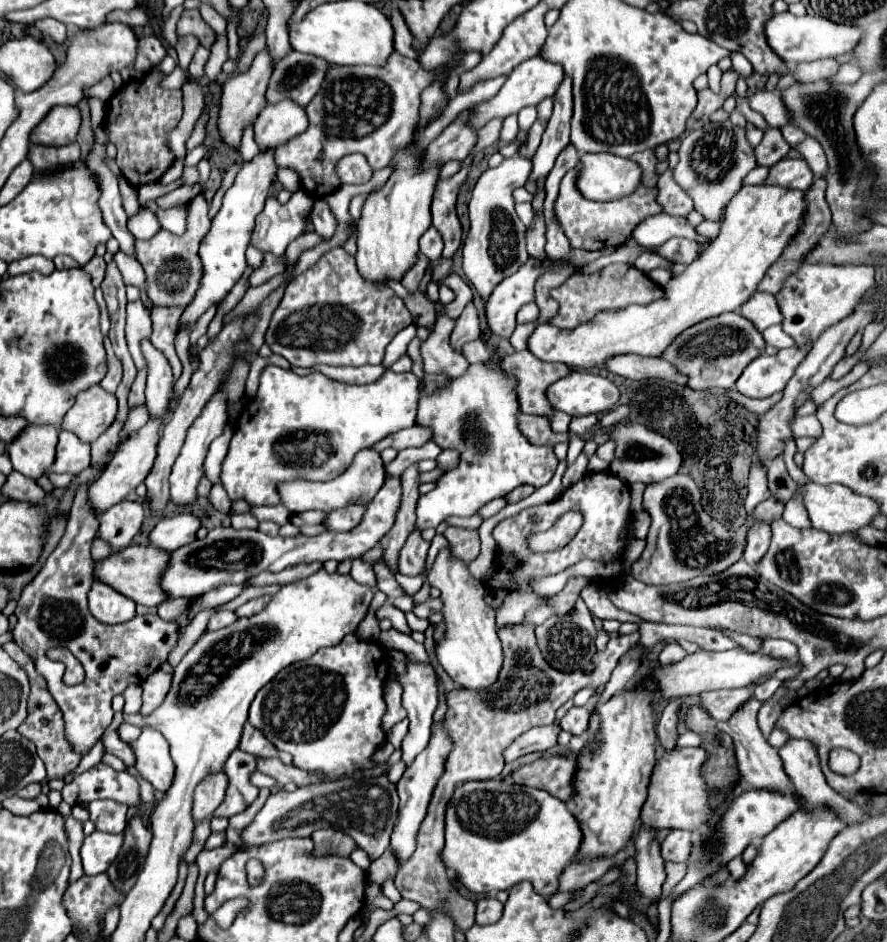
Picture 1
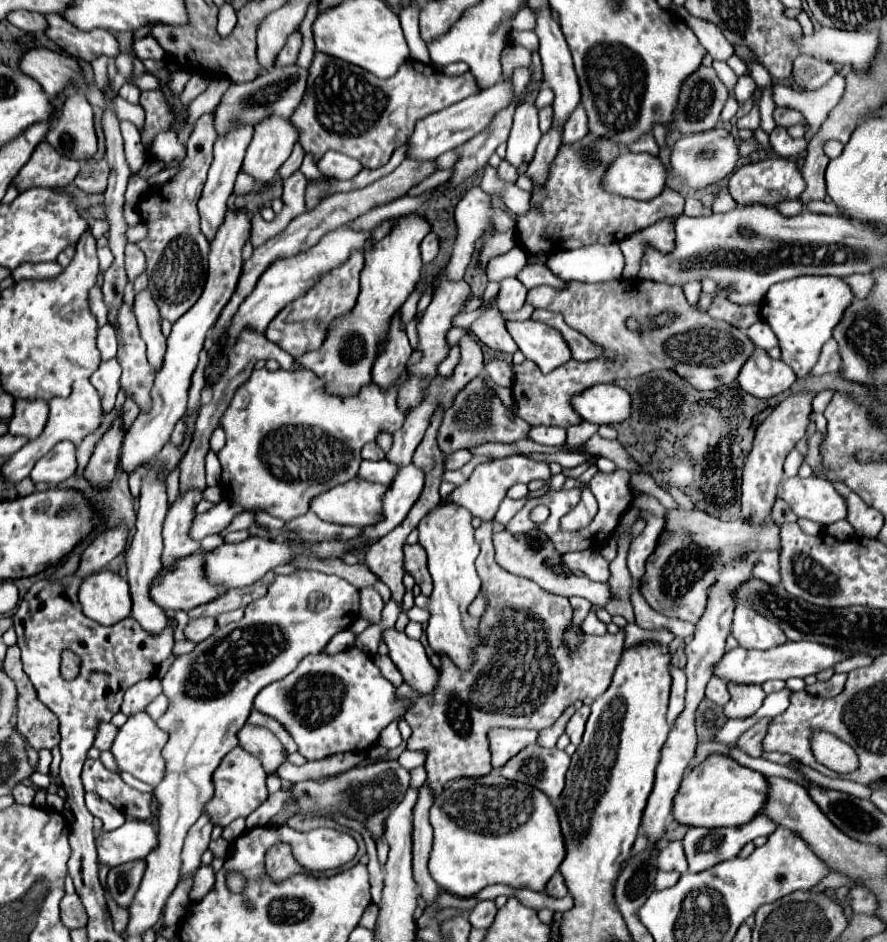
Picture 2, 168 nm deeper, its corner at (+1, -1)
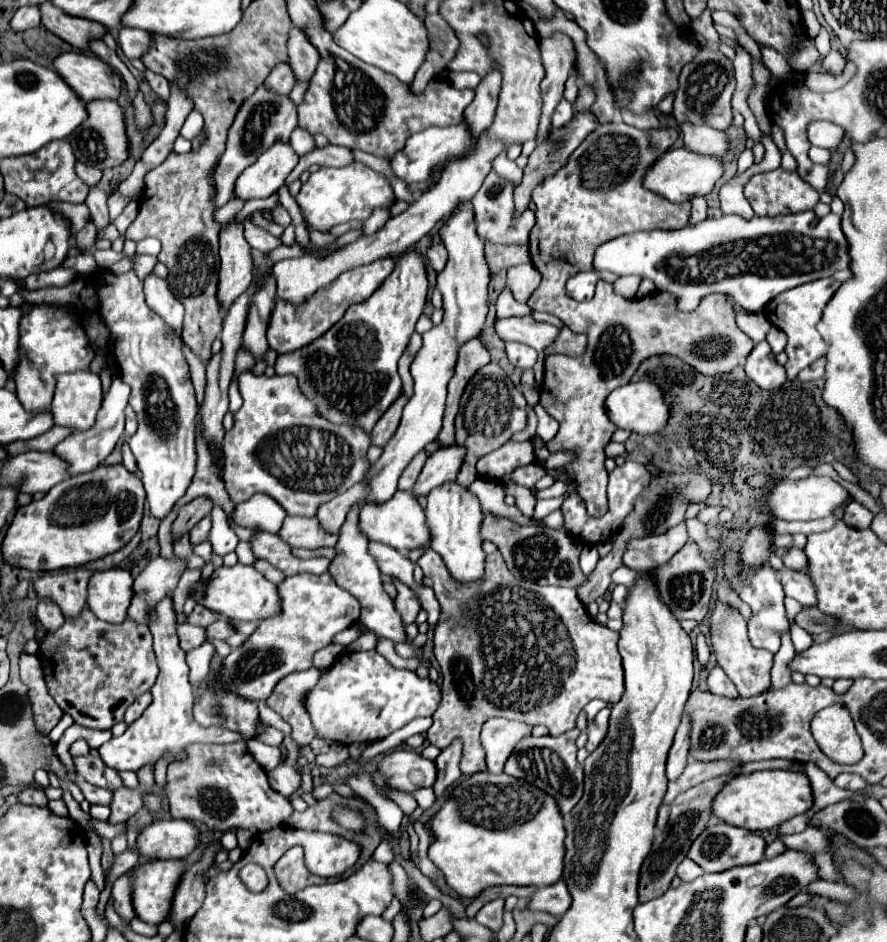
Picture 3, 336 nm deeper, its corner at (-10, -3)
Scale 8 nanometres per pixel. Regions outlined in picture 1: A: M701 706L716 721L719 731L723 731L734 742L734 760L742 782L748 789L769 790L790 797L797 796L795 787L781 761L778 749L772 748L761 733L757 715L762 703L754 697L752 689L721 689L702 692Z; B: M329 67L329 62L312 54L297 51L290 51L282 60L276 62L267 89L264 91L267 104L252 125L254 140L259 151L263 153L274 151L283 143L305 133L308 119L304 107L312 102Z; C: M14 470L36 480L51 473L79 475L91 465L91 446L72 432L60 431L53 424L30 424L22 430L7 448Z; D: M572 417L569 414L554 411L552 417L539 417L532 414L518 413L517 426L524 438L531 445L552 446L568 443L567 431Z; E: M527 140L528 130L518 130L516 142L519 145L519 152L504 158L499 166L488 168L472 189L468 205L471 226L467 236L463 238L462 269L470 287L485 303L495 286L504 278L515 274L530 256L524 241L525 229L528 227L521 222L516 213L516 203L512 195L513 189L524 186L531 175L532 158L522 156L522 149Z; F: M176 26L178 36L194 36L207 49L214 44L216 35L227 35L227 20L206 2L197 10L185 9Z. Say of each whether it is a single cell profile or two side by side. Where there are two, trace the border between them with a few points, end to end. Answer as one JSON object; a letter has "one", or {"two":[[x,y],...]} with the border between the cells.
{"A":{"two":[[753,697],[748,698],[725,720],[716,721]]},"B":{"two":[[267,103],[292,100],[303,107]]},"C":{"two":[[59,430],[54,459],[43,471],[44,473]]},"D":{"two":[[550,418],[549,425],[552,431],[566,433]]},"E":"one","F":{"two":[[199,9],[198,13],[200,16],[216,34]]}}

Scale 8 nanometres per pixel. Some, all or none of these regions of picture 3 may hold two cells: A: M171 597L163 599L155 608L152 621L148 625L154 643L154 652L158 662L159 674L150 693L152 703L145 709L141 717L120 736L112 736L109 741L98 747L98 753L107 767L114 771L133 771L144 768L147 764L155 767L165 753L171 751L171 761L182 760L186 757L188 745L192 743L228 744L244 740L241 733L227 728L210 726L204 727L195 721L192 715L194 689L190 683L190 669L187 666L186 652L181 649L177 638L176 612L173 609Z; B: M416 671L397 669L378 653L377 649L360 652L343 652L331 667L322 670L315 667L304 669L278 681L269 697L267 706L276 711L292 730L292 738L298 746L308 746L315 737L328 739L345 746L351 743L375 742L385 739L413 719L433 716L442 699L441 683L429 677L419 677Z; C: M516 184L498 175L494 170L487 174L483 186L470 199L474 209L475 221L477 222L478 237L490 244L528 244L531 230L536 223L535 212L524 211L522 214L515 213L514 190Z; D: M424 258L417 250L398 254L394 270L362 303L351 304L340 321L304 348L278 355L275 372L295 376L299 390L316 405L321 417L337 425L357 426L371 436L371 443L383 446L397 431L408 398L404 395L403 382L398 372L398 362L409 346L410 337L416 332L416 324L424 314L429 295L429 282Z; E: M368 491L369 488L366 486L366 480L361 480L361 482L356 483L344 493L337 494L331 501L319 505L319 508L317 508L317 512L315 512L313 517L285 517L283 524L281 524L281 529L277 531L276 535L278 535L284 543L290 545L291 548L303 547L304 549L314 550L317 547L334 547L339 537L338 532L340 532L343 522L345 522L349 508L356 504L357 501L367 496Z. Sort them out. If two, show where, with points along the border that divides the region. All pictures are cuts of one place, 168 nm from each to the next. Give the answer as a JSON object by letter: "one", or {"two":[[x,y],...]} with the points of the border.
{"A":"one","B":{"two":[[322,670],[319,679],[304,698],[305,708],[316,736]]},"C":"one","D":{"two":[[403,394],[376,421],[370,434]]},"E":{"two":[[314,516],[322,529],[337,534]]}}

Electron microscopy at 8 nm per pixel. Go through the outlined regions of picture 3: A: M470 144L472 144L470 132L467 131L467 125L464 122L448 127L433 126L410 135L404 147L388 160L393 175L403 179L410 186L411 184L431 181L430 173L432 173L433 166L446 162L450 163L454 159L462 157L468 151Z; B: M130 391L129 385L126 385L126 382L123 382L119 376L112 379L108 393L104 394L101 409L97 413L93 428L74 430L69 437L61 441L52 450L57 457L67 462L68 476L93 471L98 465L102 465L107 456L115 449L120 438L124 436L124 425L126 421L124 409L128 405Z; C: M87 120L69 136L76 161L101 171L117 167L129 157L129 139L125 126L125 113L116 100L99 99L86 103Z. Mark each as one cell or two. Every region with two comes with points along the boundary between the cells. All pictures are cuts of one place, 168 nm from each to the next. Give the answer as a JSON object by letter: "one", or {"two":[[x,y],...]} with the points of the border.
{"A":"one","B":"one","C":"one"}

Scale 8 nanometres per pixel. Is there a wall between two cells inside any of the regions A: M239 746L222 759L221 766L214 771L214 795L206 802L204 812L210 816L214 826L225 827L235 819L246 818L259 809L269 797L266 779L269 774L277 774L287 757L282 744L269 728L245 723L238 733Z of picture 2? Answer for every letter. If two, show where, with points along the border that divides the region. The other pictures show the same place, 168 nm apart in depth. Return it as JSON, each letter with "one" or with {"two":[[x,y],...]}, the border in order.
{"A":{"two":[[239,746],[255,756],[261,767],[268,774]]}}

